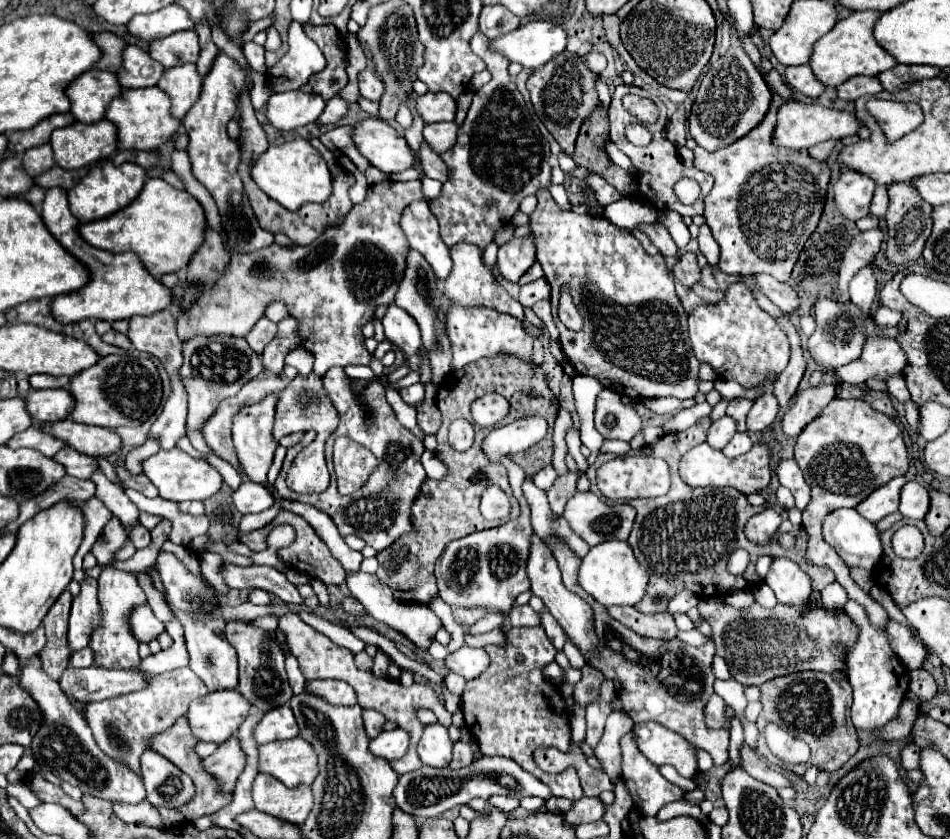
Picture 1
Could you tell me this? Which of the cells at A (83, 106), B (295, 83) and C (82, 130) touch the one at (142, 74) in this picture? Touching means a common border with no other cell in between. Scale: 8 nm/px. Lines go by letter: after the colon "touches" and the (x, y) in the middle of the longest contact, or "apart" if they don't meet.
A: touches (118, 81)
B: apart
C: apart

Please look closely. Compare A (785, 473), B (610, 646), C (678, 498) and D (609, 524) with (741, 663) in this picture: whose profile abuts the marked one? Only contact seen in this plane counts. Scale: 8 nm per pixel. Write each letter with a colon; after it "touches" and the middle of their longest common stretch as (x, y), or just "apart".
A: apart
B: touches (714, 643)
C: touches (707, 597)
D: apart

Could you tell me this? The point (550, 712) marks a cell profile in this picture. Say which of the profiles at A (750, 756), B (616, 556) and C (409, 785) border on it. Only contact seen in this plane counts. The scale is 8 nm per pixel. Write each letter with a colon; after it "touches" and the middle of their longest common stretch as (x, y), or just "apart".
A: apart
B: apart
C: touches (523, 768)

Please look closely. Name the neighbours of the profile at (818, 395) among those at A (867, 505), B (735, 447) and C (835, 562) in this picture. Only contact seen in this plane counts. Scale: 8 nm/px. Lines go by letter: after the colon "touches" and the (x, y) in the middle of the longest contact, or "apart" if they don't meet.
A: apart
B: apart
C: touches (816, 416)

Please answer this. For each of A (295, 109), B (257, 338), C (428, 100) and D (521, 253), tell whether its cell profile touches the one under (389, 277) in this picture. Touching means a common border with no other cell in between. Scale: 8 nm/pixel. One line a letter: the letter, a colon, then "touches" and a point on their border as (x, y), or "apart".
A: apart
B: touches (253, 325)
C: apart
D: apart

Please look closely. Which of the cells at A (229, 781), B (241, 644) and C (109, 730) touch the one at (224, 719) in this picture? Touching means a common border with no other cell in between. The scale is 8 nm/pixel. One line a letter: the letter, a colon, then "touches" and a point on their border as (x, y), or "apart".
A: touches (227, 740)
B: touches (244, 698)
C: touches (194, 700)

